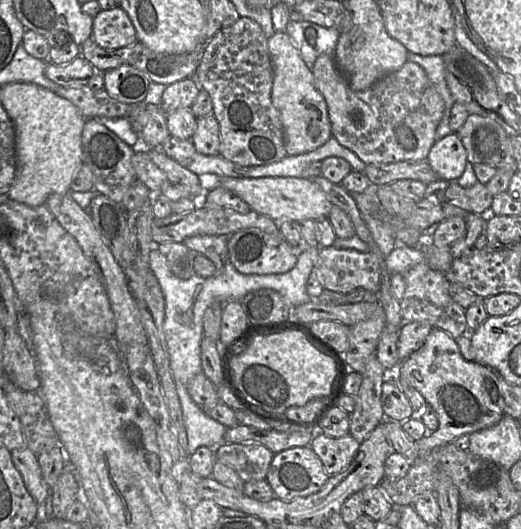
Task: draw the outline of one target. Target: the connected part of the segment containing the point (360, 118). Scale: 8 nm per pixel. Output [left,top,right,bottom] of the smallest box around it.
[312,54,444,165]

